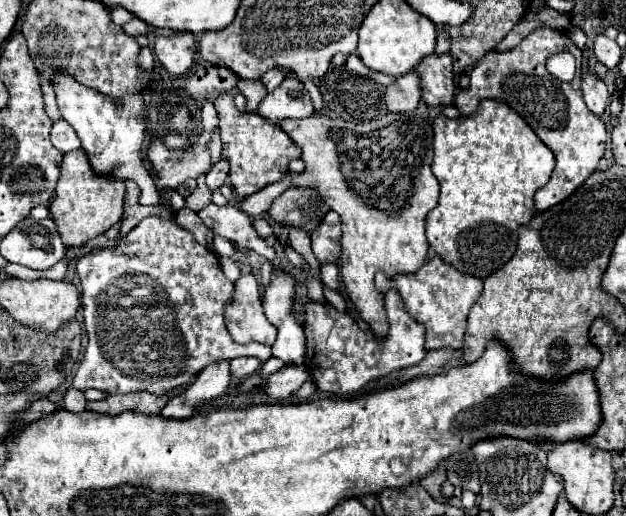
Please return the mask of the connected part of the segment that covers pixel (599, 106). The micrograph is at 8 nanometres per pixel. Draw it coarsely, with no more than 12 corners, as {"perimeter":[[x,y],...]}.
{"perimeter":[[592,72],[582,78],[586,106],[602,116],[610,94]]}

